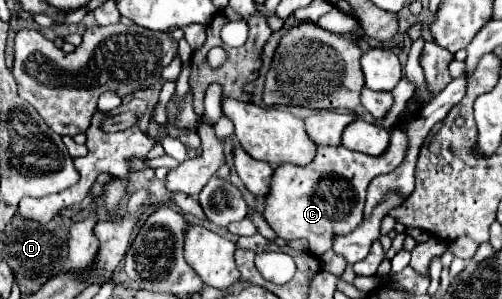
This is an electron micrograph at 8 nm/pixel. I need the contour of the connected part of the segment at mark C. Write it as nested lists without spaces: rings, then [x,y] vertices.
[[[415,115],[401,119],[401,123],[391,131],[389,149],[385,149],[385,153],[379,157],[349,151],[343,145],[319,145],[315,161],[311,161],[311,165],[279,165],[273,171],[269,193],[263,197],[263,215],[277,237],[287,241],[307,239],[311,253],[321,257],[331,249],[335,235],[351,233],[363,221],[363,205],[369,181],[381,173],[391,173],[403,163],[403,157],[407,155],[409,121],[415,121]]]

